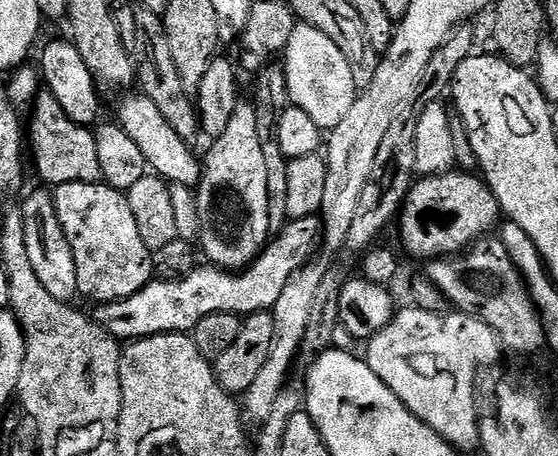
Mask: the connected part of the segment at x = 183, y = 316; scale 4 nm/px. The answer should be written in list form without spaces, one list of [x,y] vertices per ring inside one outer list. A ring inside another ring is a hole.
[[[317,216],[287,220],[266,248],[241,271],[227,271],[217,267],[195,267],[179,281],[151,280],[136,295],[128,295],[119,301],[104,301],[93,306],[92,316],[119,342],[129,343],[142,337],[161,333],[189,334],[204,319],[213,313],[236,313],[249,315],[273,310],[276,299],[296,271],[307,264],[306,252],[320,241],[320,221]]]

